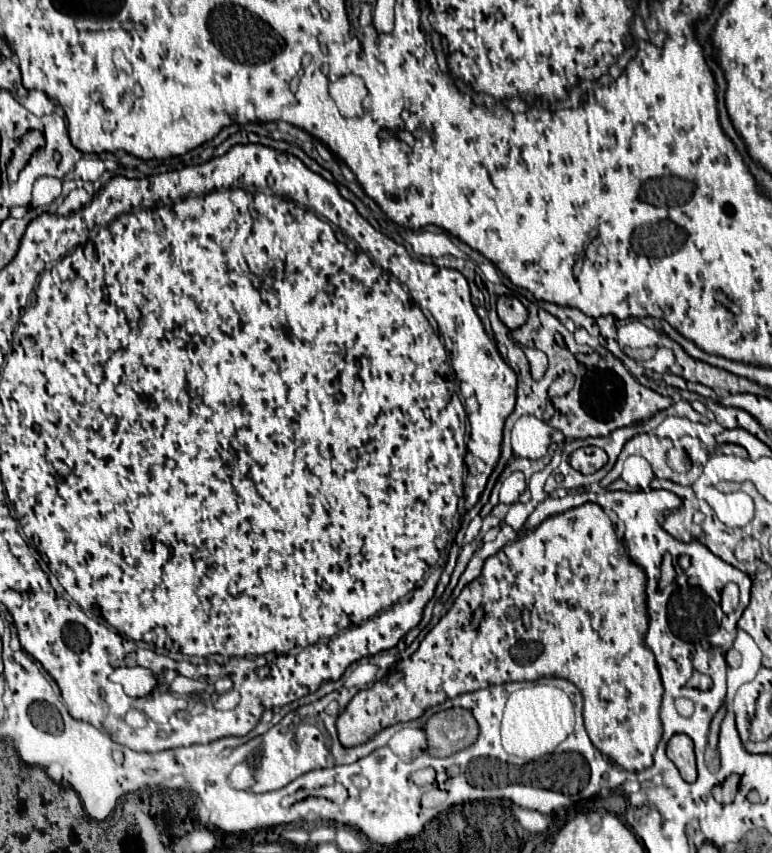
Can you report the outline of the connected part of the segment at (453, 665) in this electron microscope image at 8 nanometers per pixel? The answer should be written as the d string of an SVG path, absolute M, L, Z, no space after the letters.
M584 503L580 507L574 507L574 509L568 509L564 513L558 513L558 515L552 515L552 517L544 519L536 529L532 529L526 535L518 537L516 541L504 545L494 557L486 559L482 575L462 589L462 593L454 601L452 609L424 637L418 651L408 661L404 661L404 663L398 661L396 667L392 667L392 671L384 679L380 679L372 687L356 693L356 697L348 703L348 707L344 709L344 713L336 721L340 743L344 747L354 747L354 745L366 743L366 739L370 739L376 733L374 729L384 729L384 727L390 727L390 725L396 725L396 723L402 723L402 721L412 721L412 719L420 717L424 713L424 709L428 709L432 705L438 705L438 703L444 703L446 699L454 699L462 693L486 689L486 687L492 687L492 685L502 685L502 683L508 683L508 681L536 681L540 677L562 677L562 679L572 681L584 695L584 727L588 731L588 737L590 737L592 745L602 755L610 757L614 763L618 763L626 771L642 771L642 769L650 767L654 749L662 739L662 723L660 723L658 711L660 711L660 701L662 701L662 691L664 689L662 689L660 677L656 677L654 655L648 647L644 647L644 633L648 629L648 615L646 615L646 605L644 605L644 601L646 601L644 587L646 587L644 571L640 567L636 567L628 559L628 555L624 555L622 545L616 537L614 525L612 525L610 517L602 511L600 505Z

